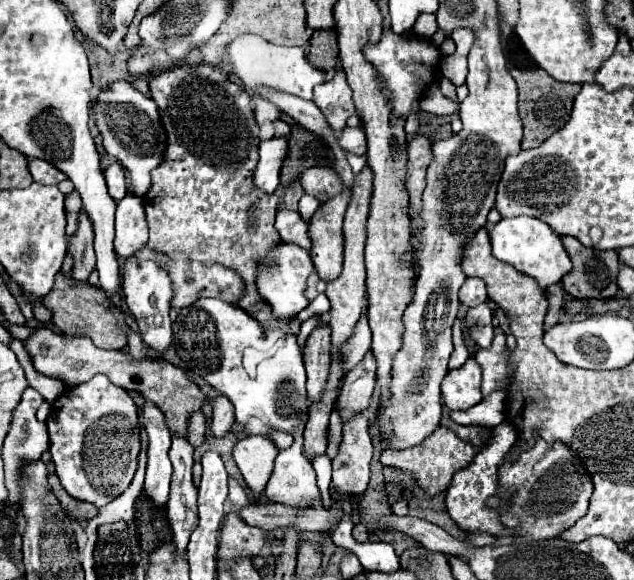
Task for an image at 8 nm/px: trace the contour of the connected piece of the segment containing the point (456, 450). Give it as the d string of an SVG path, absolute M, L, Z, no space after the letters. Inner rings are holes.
M439 426L431 436L427 436L419 446L407 448L407 450L391 450L385 448L381 454L381 464L383 466L393 466L399 468L403 472L409 472L411 478L433 498L439 492L445 492L453 480L453 474L463 470L467 464L471 464L471 460L475 458L475 452L479 452L481 448L473 446L467 440L461 440L451 428L447 426Z

